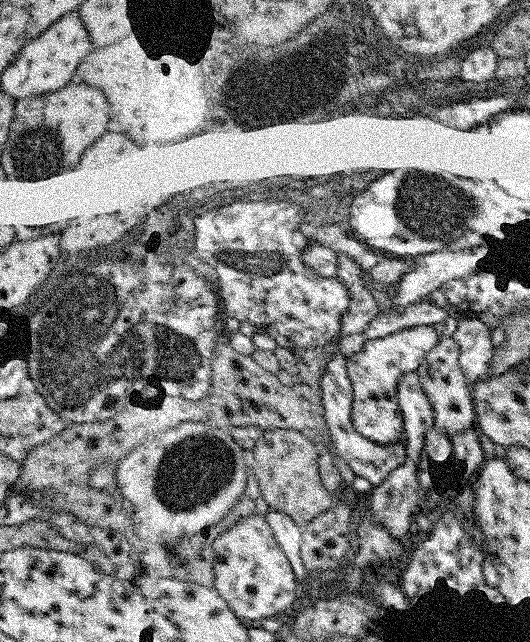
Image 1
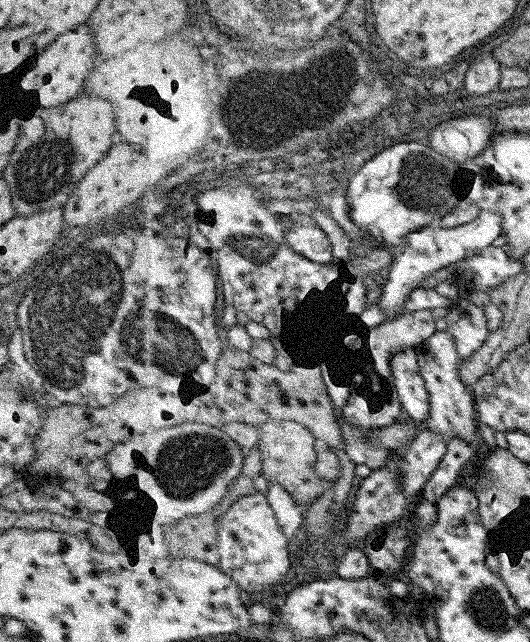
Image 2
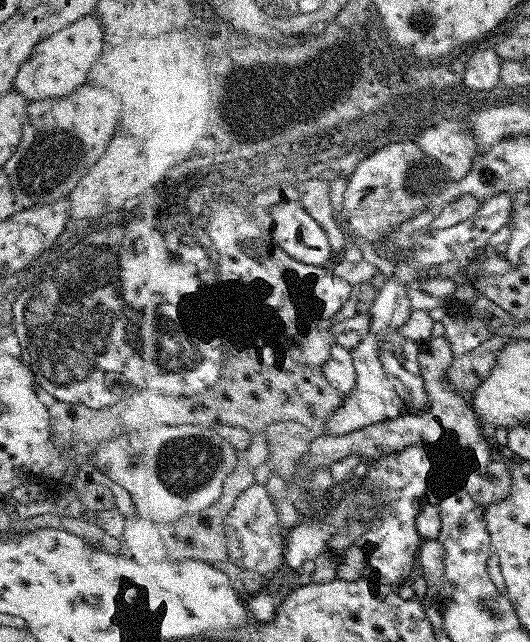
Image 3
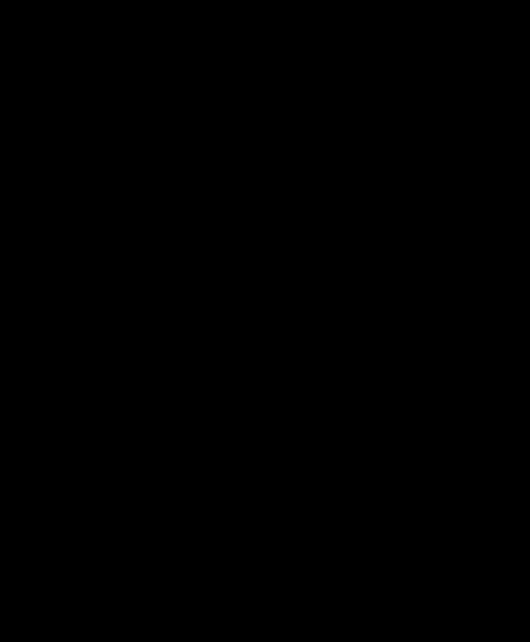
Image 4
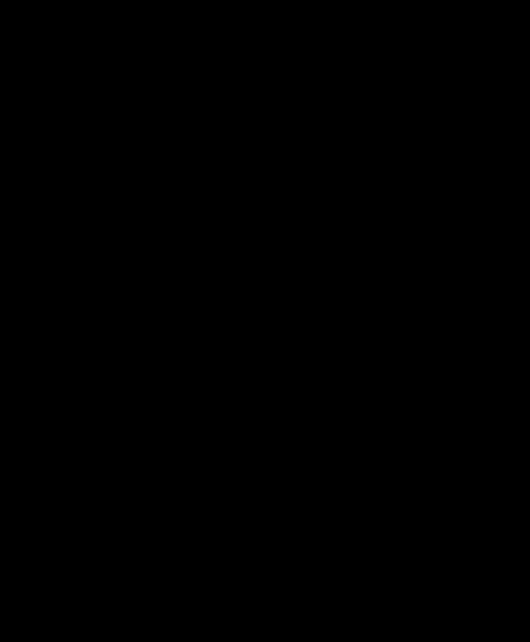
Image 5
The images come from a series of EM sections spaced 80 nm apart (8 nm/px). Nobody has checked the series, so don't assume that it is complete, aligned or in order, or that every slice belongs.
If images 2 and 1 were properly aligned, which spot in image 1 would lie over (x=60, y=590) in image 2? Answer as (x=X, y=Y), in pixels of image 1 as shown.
(x=61, y=609)

